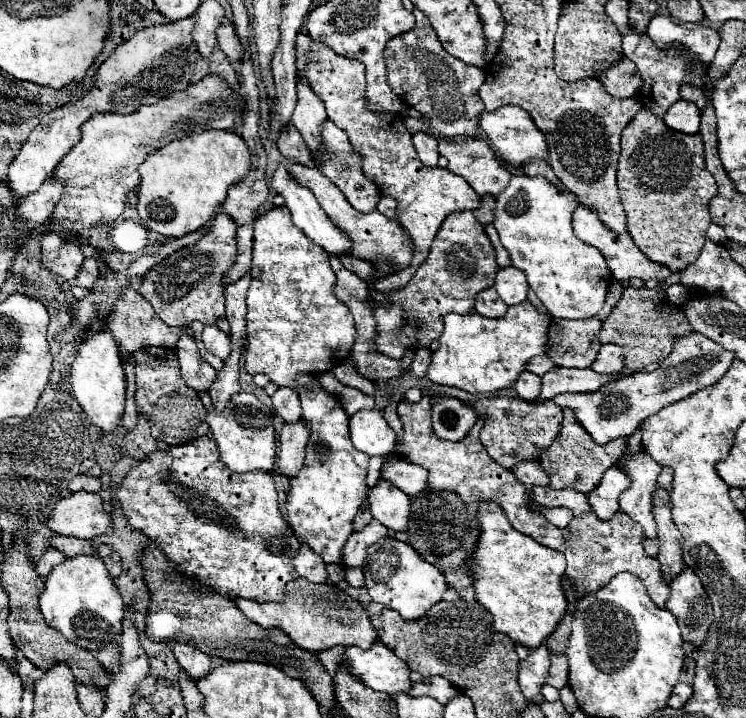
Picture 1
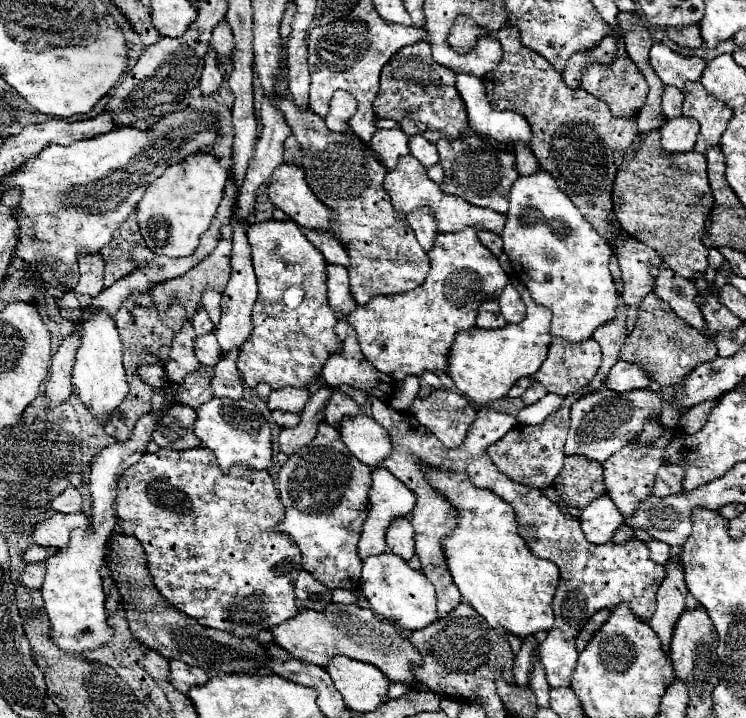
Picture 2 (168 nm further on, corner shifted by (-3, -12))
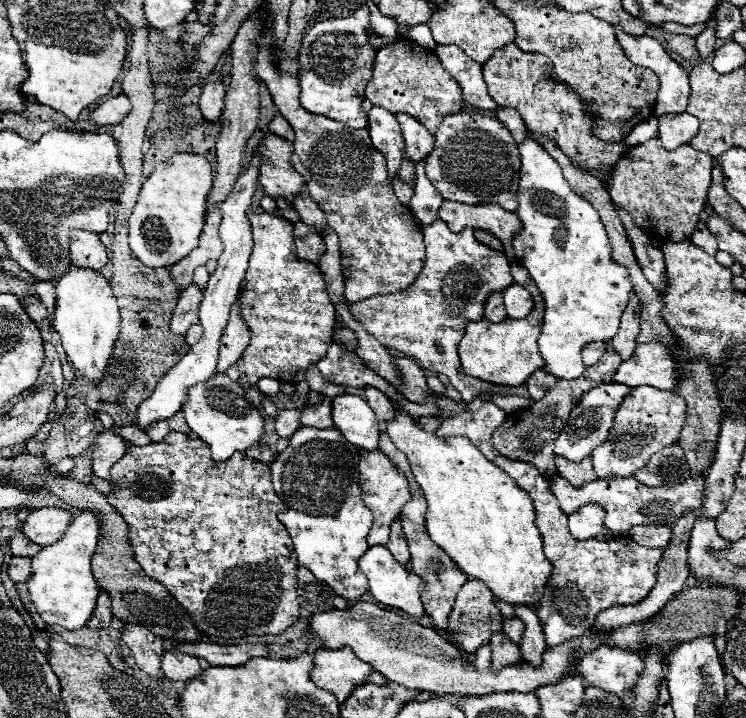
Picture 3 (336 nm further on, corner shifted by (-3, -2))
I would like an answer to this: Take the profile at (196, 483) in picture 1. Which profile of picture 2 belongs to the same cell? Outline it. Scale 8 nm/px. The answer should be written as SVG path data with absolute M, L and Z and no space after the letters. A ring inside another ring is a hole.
M198 446L194 450L168 450L168 448L160 448L154 454L144 454L140 458L138 464L134 464L132 468L128 468L124 472L124 476L118 482L118 498L116 498L116 512L120 520L130 520L132 526L132 534L140 540L144 552L146 552L146 562L148 562L148 570L154 578L154 586L158 588L158 592L162 592L164 596L168 596L168 602L178 608L180 612L196 618L202 626L206 628L216 628L216 630L224 630L230 632L238 638L256 638L260 632L270 630L272 626L278 626L282 622L286 622L288 618L298 614L298 604L296 604L296 596L294 596L294 580L302 570L300 564L300 550L296 548L294 540L276 530L276 524L280 524L280 516L284 516L284 506L280 504L274 480L270 478L268 470L256 470L256 468L248 468L244 464L234 464L230 468L228 474L220 472L218 464L216 464L216 456L212 450Z

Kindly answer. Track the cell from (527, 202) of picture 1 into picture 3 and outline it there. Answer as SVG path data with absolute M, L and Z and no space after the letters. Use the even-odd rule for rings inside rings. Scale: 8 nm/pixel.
M526 138L520 144L520 158L522 158L522 168L520 168L516 214L522 222L522 230L512 236L512 246L518 262L526 266L526 270L530 272L538 290L544 296L546 310L544 310L542 334L538 338L540 354L544 356L546 366L554 376L564 380L574 380L586 368L580 356L582 346L594 340L606 342L618 332L620 316L628 304L632 282L628 278L628 270L624 270L624 266L616 264L612 258L612 248L598 212L588 200L580 198L568 186L558 162L534 138Z

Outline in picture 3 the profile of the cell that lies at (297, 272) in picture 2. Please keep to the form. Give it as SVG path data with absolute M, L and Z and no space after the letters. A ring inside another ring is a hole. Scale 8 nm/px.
M250 212L250 224L254 248L244 282L246 290L240 296L242 314L252 334L252 340L242 354L244 374L250 384L256 384L264 376L298 384L304 380L304 370L328 352L336 308L326 294L318 266L296 256L292 222L268 212Z

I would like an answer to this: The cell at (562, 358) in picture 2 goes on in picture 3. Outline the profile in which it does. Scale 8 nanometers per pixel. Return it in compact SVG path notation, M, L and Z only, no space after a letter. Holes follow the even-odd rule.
M590 342L588 346L584 346L584 350L582 350L582 358L584 358L584 364L586 366L592 366L592 364L596 364L600 358L602 358L602 354L604 354L604 342Z

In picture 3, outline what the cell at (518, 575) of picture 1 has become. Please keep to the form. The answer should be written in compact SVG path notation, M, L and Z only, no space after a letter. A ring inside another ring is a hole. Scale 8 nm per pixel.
M396 406L396 418L388 422L388 436L408 456L416 482L420 484L426 500L426 528L430 538L460 566L470 578L482 580L496 600L504 600L512 606L538 606L544 586L552 574L552 564L542 552L542 538L534 526L534 506L528 494L516 486L516 482L498 466L482 456L482 452L466 438L438 438L424 432L414 420Z

